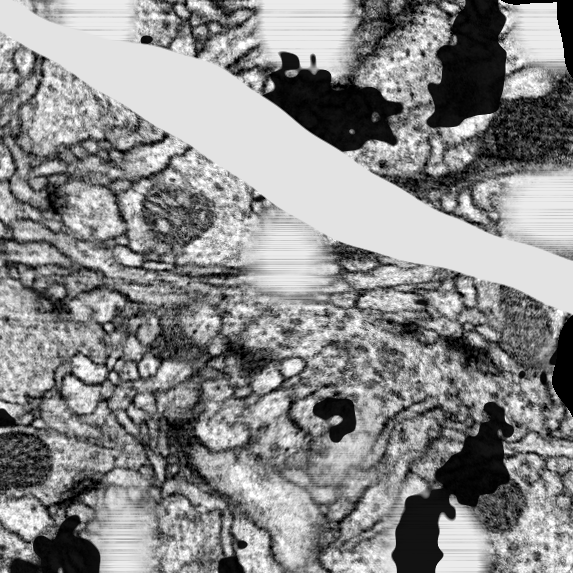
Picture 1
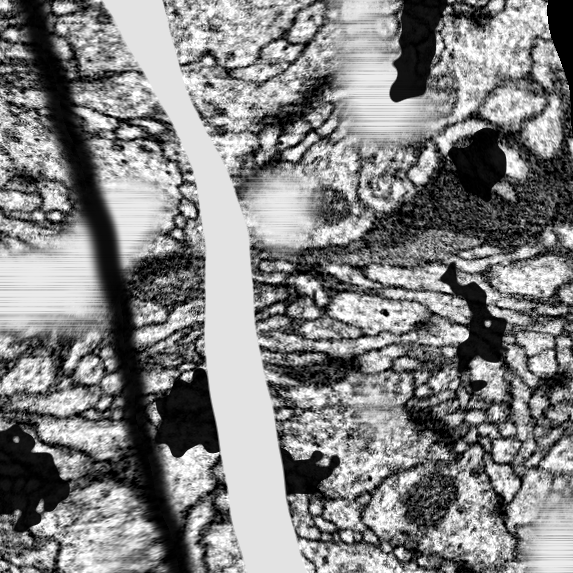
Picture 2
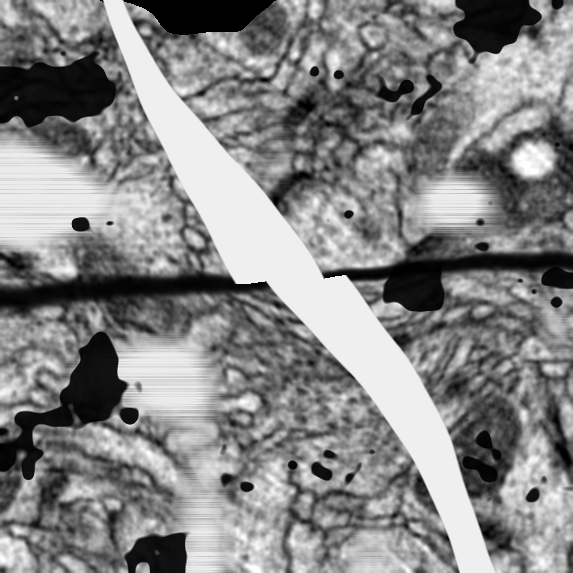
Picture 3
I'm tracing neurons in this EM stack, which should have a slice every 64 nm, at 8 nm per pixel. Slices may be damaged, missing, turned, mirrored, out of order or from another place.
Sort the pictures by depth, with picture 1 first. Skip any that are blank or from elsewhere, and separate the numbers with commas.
1, 3, 2

